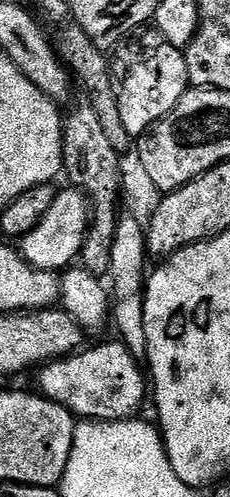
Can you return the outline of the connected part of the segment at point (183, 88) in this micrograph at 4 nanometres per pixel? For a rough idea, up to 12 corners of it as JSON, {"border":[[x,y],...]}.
{"border":[[171,44],[118,85],[122,125],[139,138],[187,93],[187,57]]}

